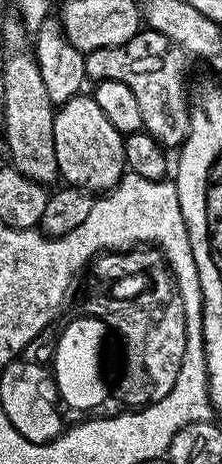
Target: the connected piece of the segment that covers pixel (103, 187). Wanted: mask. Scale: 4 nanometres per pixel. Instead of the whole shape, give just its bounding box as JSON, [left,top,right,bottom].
[53,93,125,193]

